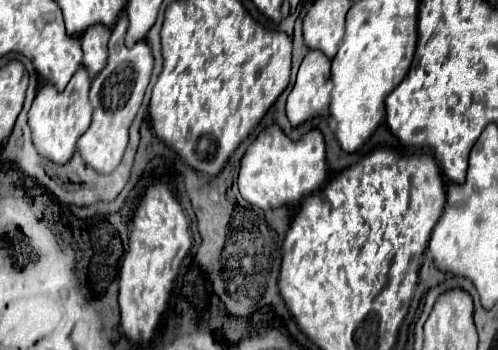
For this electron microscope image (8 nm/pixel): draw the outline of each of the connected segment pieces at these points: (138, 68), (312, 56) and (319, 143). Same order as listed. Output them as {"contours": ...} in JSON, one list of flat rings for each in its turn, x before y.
{"contours":[[[123,10,117,22,113,24,113,34,109,40,109,60,91,82,89,100,93,106,93,122,77,140,77,150,85,160,85,164,101,174,109,174,121,164,129,140,129,126,133,124,135,114,141,106,155,64,151,46,145,40,137,40,129,48,125,44,125,34,127,34,127,12]],[[309,50,303,58,295,86,287,98,287,116,293,126,309,120,311,116,327,114,331,92,329,66,331,60,319,50]],[[271,124,259,134,259,138,247,148,239,168,239,192,241,196,261,210,279,208,285,204,301,202,307,194,317,192,327,176,327,144,319,128,311,128,299,140,291,140,281,126]]]}

